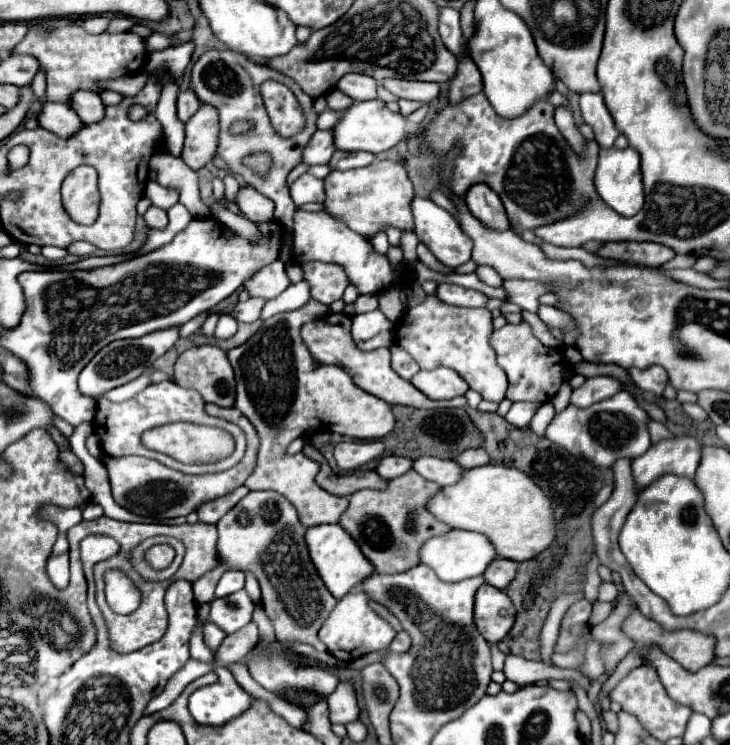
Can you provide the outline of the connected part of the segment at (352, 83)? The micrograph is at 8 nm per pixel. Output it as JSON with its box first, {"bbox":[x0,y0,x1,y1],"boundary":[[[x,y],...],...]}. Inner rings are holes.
{"bbox":[336,73,376,101],"boundary":[[[348,73],[346,77],[342,77],[336,85],[342,93],[350,95],[354,101],[368,101],[368,99],[376,99],[376,79],[372,79],[370,75],[364,73]]]}

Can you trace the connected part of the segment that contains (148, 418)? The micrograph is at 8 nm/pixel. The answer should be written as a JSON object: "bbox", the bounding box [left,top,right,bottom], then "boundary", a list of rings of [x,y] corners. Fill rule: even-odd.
{"bbox":[92,383,246,475],"boundary":[[[152,383],[142,393],[138,393],[134,399],[124,401],[124,403],[112,403],[108,399],[100,399],[98,407],[96,407],[96,417],[94,417],[92,429],[94,429],[94,435],[100,439],[100,447],[102,447],[104,455],[110,455],[110,457],[142,455],[142,457],[148,457],[148,459],[156,459],[156,461],[160,461],[162,465],[166,465],[170,469],[176,469],[176,471],[182,471],[182,473],[190,473],[190,475],[218,473],[218,471],[230,469],[232,465],[236,465],[242,459],[244,449],[246,449],[246,437],[244,437],[244,433],[242,433],[240,427],[236,427],[234,423],[228,423],[224,419],[216,419],[216,417],[212,419],[210,415],[206,415],[202,397],[194,389],[182,389],[176,383]],[[174,421],[188,421],[188,423],[196,423],[196,425],[220,427],[220,429],[228,431],[234,437],[236,449],[234,449],[234,453],[230,457],[224,457],[224,459],[214,461],[214,463],[192,463],[192,465],[184,465],[184,463],[180,463],[176,459],[170,459],[164,453],[146,449],[142,445],[142,433],[144,431],[160,427],[160,425],[166,425],[166,423],[174,423]]]}

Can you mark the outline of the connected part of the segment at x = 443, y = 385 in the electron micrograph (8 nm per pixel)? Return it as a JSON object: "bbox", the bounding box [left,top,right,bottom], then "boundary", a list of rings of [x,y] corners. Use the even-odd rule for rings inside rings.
{"bbox":[410,367,468,399],"boundary":[[[438,367],[432,371],[418,371],[410,383],[426,393],[430,399],[452,399],[468,391],[466,381],[448,367]]]}

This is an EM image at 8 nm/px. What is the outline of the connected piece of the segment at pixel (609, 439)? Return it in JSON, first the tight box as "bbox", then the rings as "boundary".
{"bbox":[546,391,650,467],"boundary":[[[620,391],[610,399],[594,403],[586,409],[568,405],[564,411],[554,415],[546,427],[546,437],[568,453],[586,459],[596,467],[612,467],[618,457],[638,457],[650,447],[650,435],[646,427],[646,411],[638,407],[628,391]]]}

